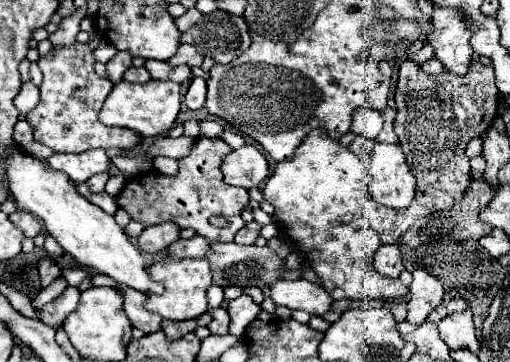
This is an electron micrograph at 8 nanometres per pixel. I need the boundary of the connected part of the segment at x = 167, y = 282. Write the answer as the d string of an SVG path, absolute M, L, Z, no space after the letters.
M166 257L162 261L156 261L150 267L150 277L154 277L154 281L164 285L164 293L146 299L146 309L148 311L154 311L164 319L184 321L184 319L200 317L208 309L206 289L212 285L212 273L210 273L208 259L174 259L174 257Z

